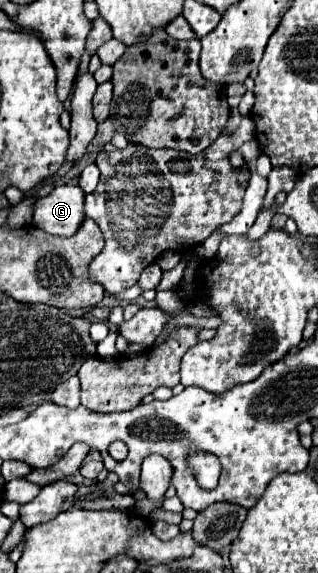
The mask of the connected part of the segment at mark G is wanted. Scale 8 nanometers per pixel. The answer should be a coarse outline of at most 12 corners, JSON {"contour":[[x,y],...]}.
{"contour":[[54,187],[34,203],[34,225],[74,235],[84,191]]}

